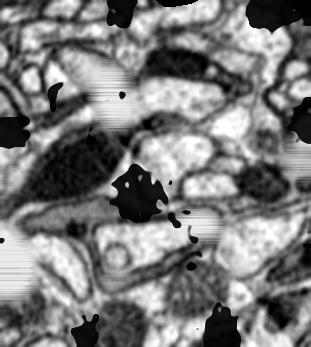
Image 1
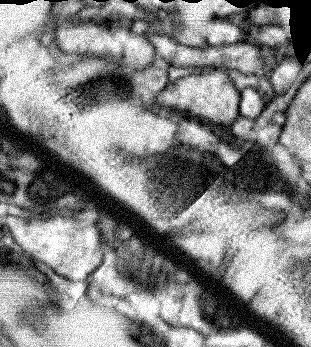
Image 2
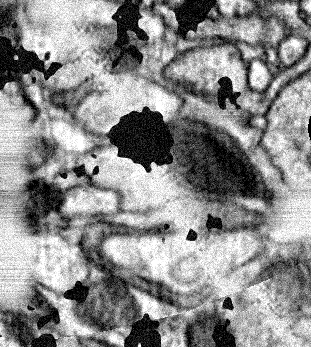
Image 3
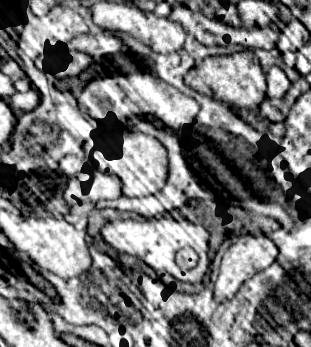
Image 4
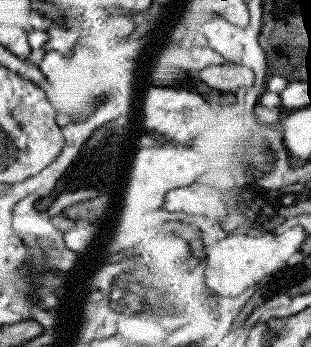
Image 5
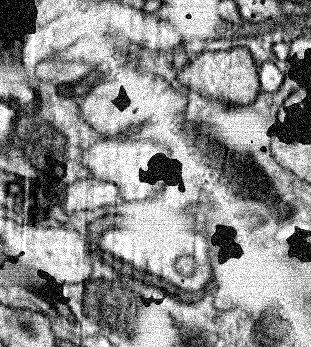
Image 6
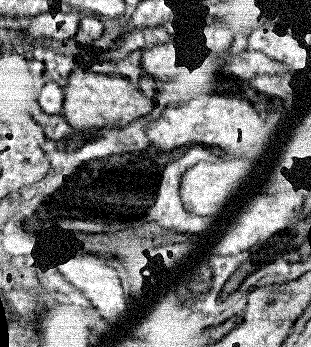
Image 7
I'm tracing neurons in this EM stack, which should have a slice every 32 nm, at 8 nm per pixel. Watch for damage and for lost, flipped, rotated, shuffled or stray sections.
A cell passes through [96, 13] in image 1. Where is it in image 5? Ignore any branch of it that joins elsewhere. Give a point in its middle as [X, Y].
[120, 27]

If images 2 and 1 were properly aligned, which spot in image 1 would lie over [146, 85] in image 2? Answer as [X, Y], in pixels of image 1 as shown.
[135, 61]

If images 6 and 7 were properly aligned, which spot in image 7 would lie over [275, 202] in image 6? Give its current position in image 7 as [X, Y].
[37, 216]

